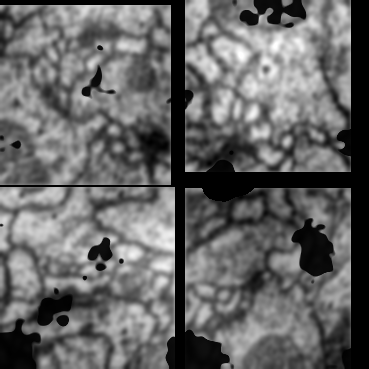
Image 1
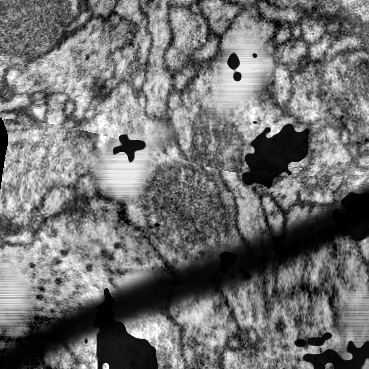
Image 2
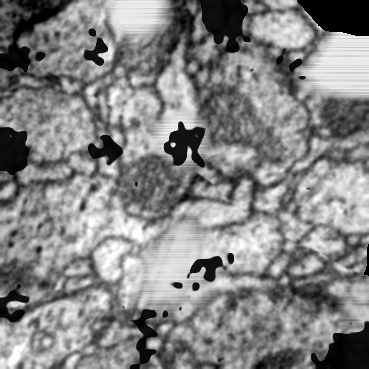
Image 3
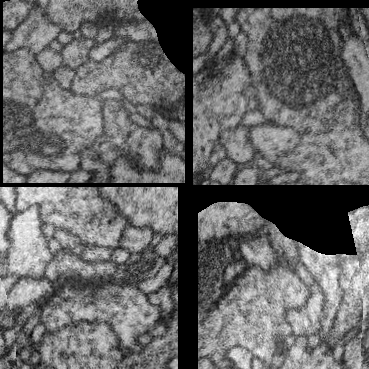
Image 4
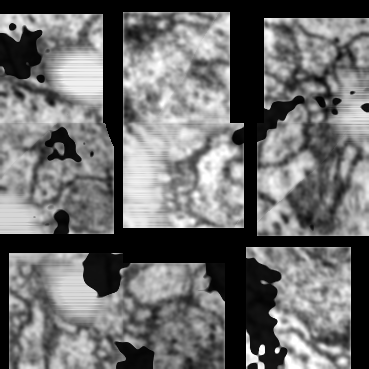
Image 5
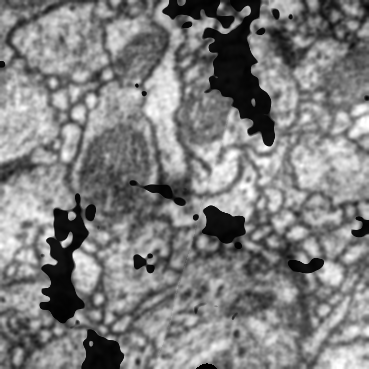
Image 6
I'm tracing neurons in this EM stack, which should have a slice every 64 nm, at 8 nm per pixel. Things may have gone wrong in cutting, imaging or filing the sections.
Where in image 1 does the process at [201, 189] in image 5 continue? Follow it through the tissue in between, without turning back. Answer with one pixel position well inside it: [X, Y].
[26, 285]

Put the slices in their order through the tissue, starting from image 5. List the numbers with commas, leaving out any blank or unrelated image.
5, 3, 6, 2, 4, 1

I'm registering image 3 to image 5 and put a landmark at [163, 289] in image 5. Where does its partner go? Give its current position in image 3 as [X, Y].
[278, 33]

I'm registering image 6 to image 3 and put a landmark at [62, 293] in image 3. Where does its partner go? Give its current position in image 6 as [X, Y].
[20, 277]

